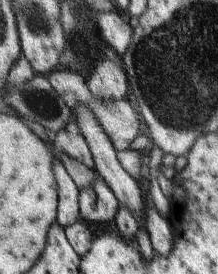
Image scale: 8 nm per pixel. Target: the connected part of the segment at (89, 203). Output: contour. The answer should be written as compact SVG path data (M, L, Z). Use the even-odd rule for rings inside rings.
M101 176L92 187L80 191L80 213L84 222L115 223L119 211L119 199Z

